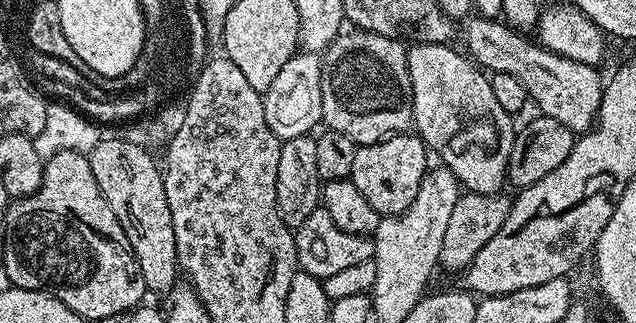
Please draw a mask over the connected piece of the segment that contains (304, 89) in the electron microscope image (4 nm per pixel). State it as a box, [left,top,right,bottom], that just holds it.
[263,51,322,141]

